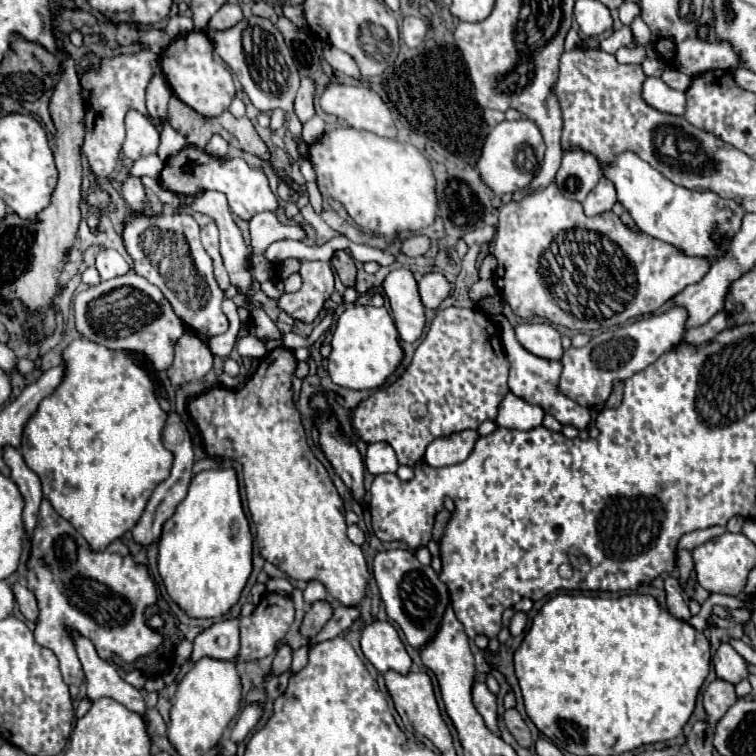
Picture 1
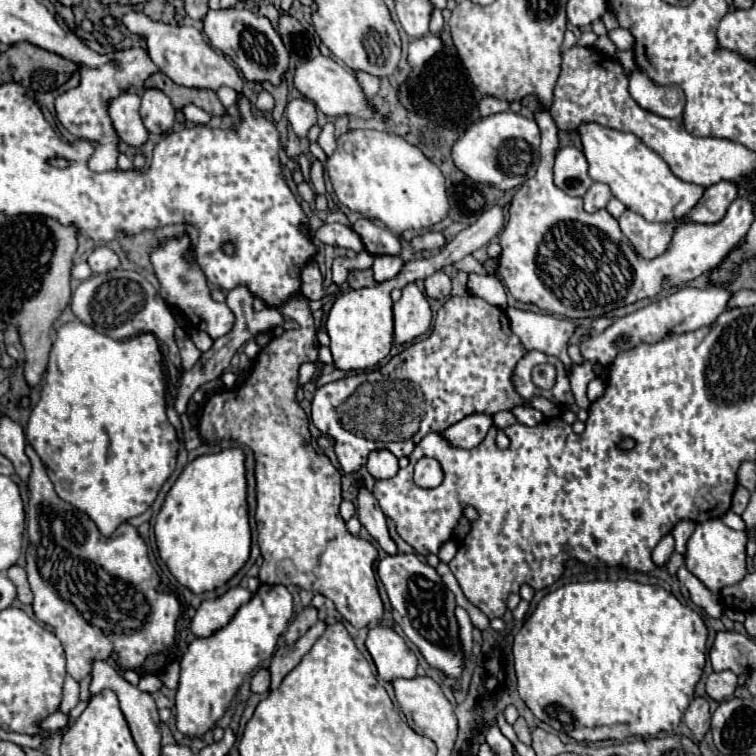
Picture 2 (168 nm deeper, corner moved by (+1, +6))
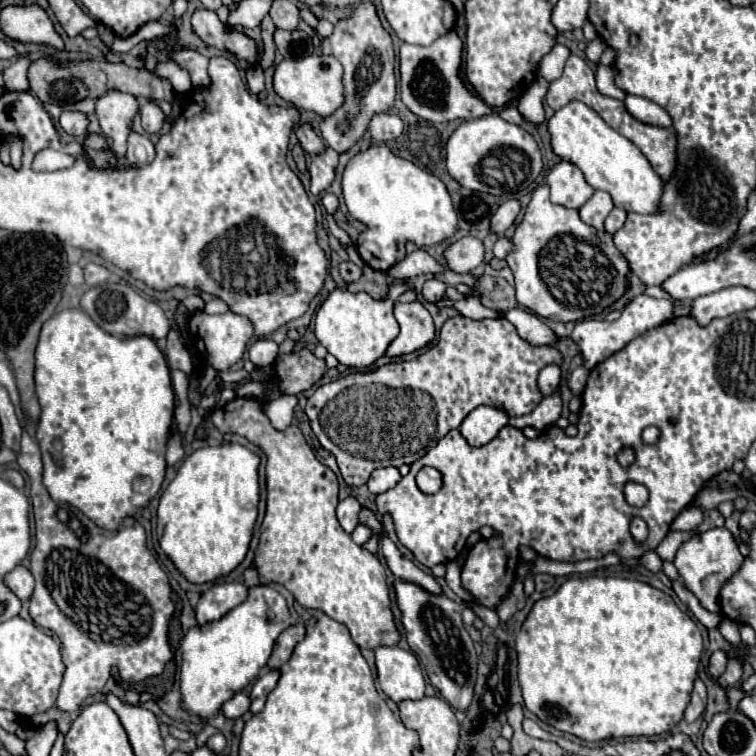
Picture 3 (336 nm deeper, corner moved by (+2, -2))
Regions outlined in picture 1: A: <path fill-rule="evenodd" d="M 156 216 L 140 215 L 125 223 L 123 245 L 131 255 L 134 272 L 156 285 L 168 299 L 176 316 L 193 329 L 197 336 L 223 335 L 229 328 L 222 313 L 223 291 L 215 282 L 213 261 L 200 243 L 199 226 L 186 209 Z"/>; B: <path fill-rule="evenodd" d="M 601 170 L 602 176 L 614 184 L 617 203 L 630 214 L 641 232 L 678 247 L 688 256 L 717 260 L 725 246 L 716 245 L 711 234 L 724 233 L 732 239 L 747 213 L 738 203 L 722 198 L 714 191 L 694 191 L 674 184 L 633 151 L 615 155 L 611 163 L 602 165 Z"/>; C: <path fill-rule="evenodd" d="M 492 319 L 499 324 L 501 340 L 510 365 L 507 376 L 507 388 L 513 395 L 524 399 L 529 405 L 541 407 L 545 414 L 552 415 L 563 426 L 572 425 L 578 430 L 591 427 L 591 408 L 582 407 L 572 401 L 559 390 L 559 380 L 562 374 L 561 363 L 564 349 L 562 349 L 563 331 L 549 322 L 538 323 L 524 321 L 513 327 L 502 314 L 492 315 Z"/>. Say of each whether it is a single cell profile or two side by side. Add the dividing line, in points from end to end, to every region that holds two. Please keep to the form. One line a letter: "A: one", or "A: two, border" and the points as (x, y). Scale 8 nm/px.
A: one
B: one
C: two, border (513, 327), (514, 337), (527, 350), (543, 358), (560, 360)

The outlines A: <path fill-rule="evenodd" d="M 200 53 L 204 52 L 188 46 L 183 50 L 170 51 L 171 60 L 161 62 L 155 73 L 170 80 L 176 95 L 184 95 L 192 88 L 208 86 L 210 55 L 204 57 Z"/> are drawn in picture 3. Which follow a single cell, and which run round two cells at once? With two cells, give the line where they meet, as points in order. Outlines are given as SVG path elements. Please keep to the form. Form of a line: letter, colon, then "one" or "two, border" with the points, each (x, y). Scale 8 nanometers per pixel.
A: two, border (171, 60), (179, 63), (189, 73), (193, 87)

